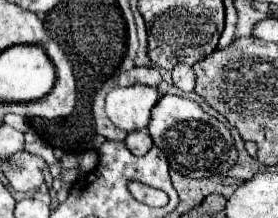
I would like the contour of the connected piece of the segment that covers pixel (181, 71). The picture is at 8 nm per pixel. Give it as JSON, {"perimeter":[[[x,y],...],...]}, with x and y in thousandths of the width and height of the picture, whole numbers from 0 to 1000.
{"perimeter":[[[633,294],[633,312],[619,321],[619,376],[655,422],[691,422],[698,413],[698,330],[691,330],[691,303]]]}

